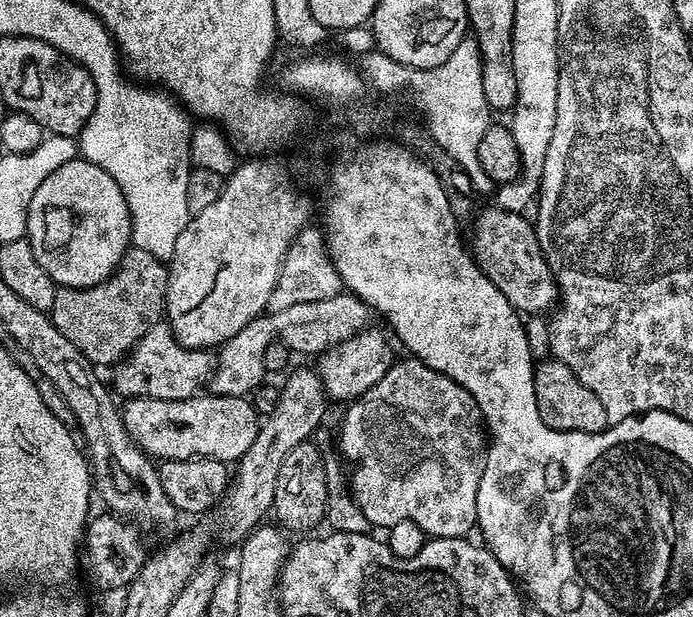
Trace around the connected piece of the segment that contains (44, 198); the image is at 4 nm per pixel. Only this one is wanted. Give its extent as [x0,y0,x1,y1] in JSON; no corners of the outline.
[26,158,132,288]

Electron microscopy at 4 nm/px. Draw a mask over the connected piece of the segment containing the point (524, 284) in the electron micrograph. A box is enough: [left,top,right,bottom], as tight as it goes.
[470,206,558,313]

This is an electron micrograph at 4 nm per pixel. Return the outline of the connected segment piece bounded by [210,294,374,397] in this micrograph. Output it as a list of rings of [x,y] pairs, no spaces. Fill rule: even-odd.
[[[341,294],[334,298],[322,298],[322,302],[301,302],[298,306],[289,306],[287,310],[268,312],[254,318],[238,334],[234,334],[234,342],[225,342],[214,360],[214,371],[210,381],[210,392],[214,396],[247,397],[258,385],[265,383],[266,371],[263,364],[266,350],[262,350],[260,338],[268,338],[269,342],[280,340],[292,354],[301,352],[304,356],[319,357],[320,353],[336,348],[342,342],[354,338],[365,331],[374,320],[374,313],[366,302],[357,296]],[[235,338],[246,338],[244,348]]]

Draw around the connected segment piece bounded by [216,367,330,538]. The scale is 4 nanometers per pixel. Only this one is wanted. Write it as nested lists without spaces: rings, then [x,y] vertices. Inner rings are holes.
[[[315,367],[295,368],[287,373],[288,381],[280,388],[278,406],[274,406],[274,414],[267,416],[261,423],[250,450],[246,450],[246,454],[242,454],[235,465],[234,483],[218,508],[221,516],[216,520],[216,528],[220,532],[232,528],[237,538],[246,537],[263,521],[260,519],[264,515],[272,512],[274,494],[278,486],[278,470],[282,462],[286,462],[286,454],[290,454],[294,446],[305,443],[311,437],[308,435],[324,420],[324,411],[327,410],[328,404],[330,405],[330,400],[322,386],[319,371]]]

